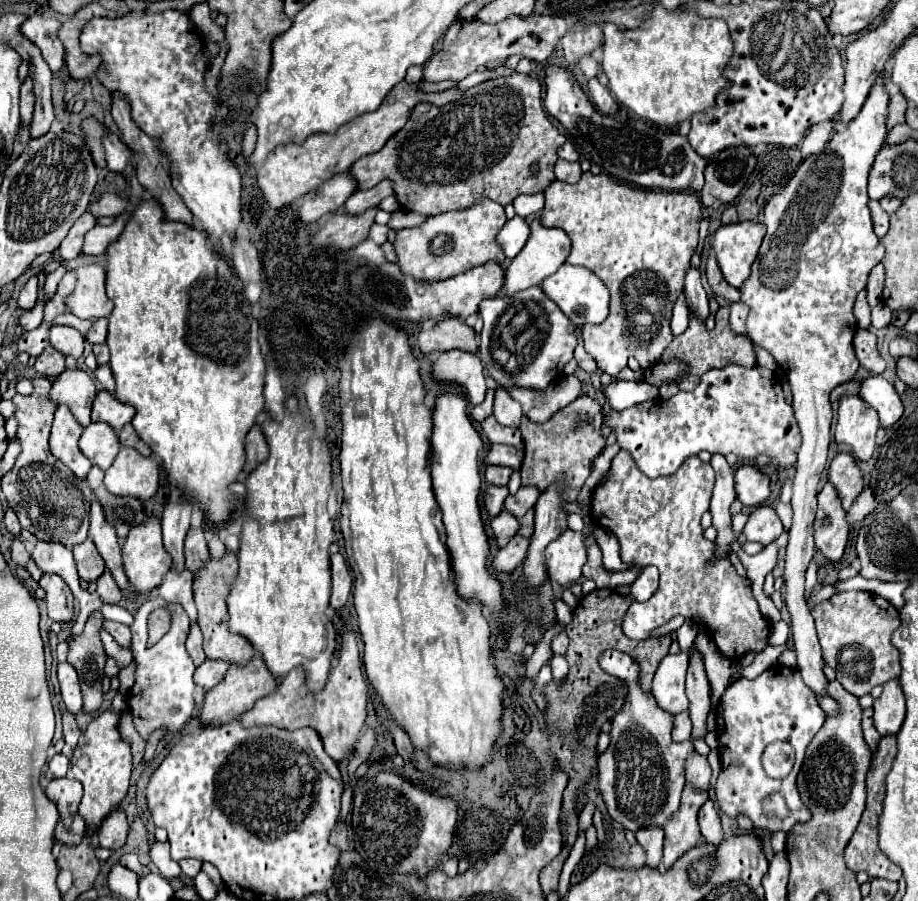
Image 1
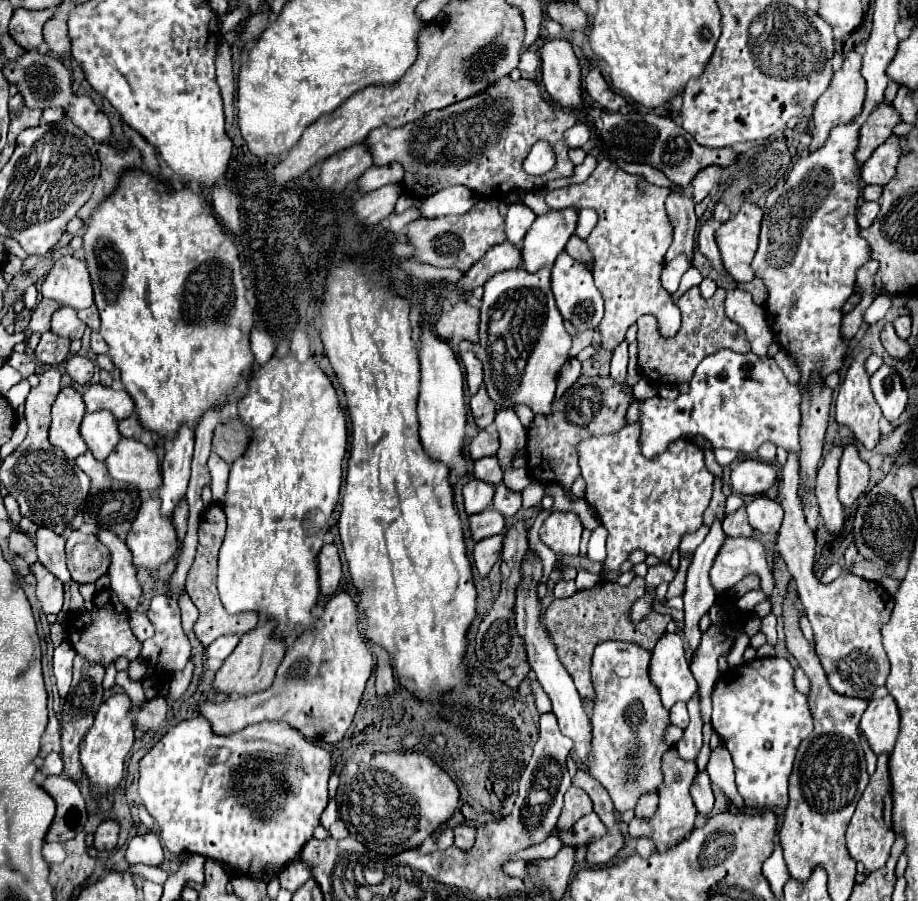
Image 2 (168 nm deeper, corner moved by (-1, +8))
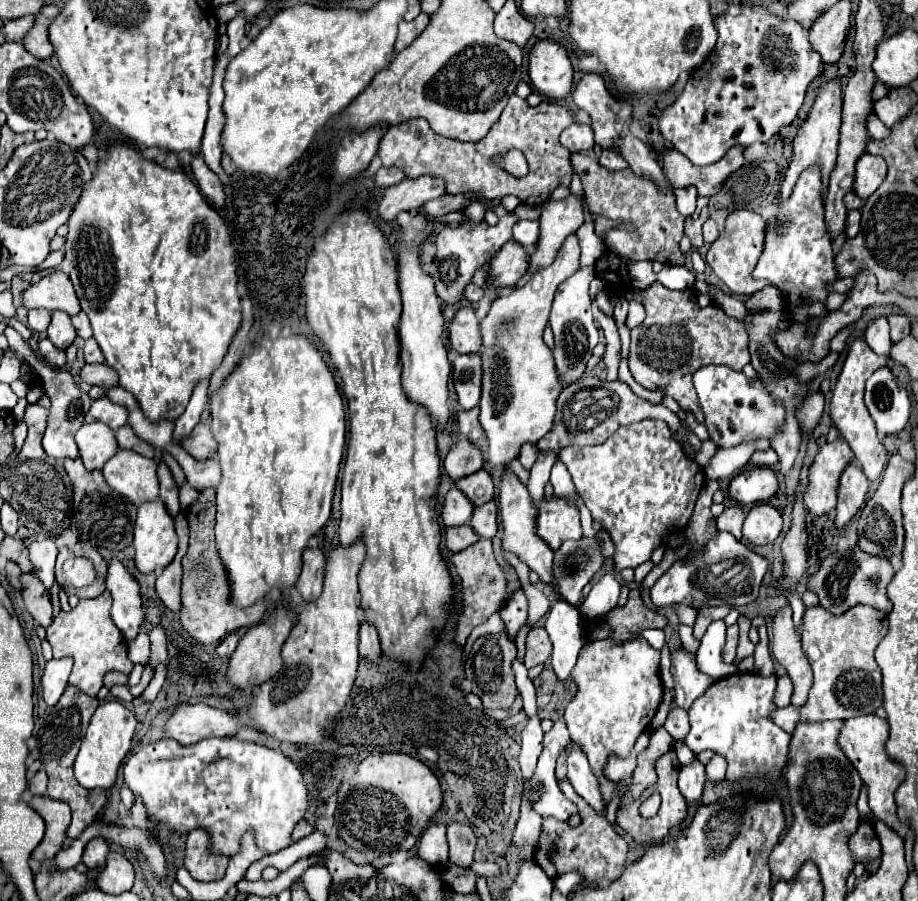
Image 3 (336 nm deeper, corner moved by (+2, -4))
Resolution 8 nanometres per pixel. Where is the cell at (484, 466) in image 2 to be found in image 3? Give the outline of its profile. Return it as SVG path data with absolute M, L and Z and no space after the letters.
M481 469L475 475L467 475L463 479L457 479L455 483L475 505L483 505L493 499L493 479L491 475Z

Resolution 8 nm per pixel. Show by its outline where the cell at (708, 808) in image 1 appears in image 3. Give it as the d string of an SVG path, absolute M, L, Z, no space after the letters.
M695 759L691 765L681 767L679 773L679 791L687 803L699 803L705 785L705 767Z

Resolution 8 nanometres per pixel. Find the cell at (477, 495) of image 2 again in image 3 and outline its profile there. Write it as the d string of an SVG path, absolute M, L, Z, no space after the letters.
M453 487L445 495L441 519L449 527L459 527L463 523L469 523L473 509L475 509L475 505L471 505L471 501L467 501L467 497L463 497L463 493L459 493L459 489Z

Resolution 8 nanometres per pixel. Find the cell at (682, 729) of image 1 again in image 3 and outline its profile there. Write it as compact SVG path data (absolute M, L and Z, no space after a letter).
M673 707L671 713L667 715L667 721L665 721L665 729L669 731L669 735L675 739L675 741L681 741L687 737L689 733L689 719L687 719L687 711L679 709L679 707Z

